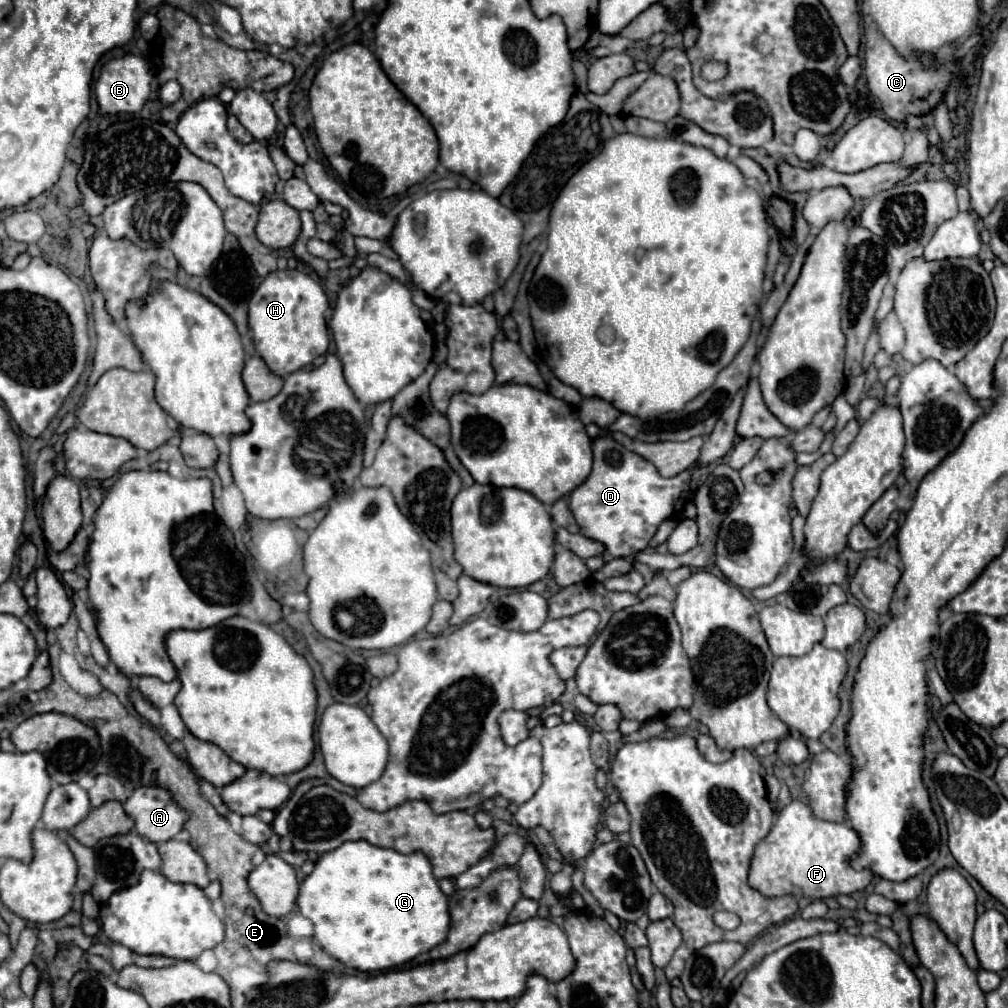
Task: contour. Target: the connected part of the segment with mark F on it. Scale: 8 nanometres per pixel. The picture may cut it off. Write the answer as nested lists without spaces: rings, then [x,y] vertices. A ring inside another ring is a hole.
[[[795,799],[787,807],[783,807],[765,839],[761,839],[755,847],[755,853],[751,857],[749,865],[749,877],[747,883],[751,889],[759,891],[765,897],[781,897],[781,895],[797,895],[799,897],[811,897],[811,899],[829,899],[839,895],[851,895],[857,891],[863,891],[871,881],[871,871],[855,871],[849,865],[849,859],[859,851],[859,835],[847,825],[847,823],[829,823],[813,817],[811,807]]]

